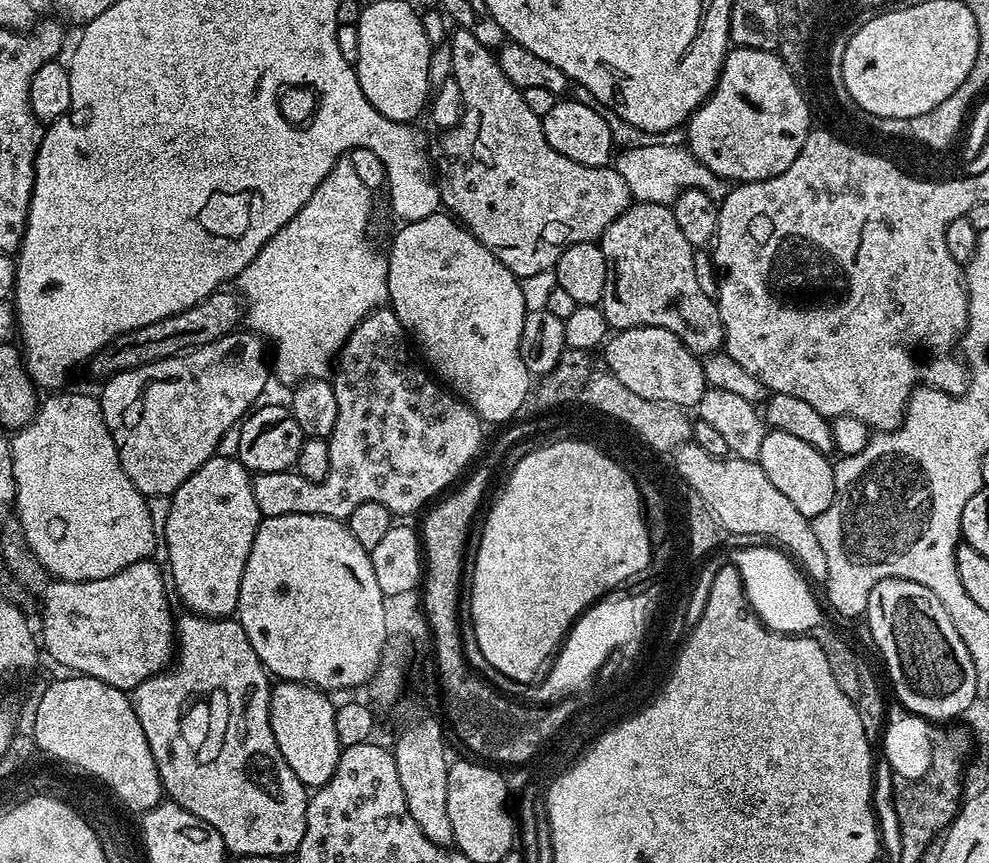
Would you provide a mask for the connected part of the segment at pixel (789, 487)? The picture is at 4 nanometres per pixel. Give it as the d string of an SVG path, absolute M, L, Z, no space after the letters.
M768 430L762 438L758 463L766 478L774 482L774 487L786 494L786 498L790 498L790 503L798 509L798 514L815 518L830 507L830 502L834 502L834 464L828 459L825 453L802 442L802 438L794 438L794 434Z

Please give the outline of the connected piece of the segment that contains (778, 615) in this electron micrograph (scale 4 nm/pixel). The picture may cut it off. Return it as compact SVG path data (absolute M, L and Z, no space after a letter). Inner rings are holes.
M762 546L740 548L730 556L730 562L742 574L748 603L772 631L781 634L809 633L826 618L810 588L812 586L799 567L781 549Z

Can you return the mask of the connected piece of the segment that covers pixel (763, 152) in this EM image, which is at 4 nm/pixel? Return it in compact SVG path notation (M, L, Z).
M733 47L716 88L688 119L686 147L721 180L749 184L782 174L798 158L810 131L808 120L808 104L776 52Z

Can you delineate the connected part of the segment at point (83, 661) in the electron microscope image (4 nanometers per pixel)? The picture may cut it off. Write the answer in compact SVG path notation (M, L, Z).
M149 558L146 560L139 560L138 562L134 562L130 566L126 566L122 570L118 570L118 574L114 574L113 576L101 576L99 578L48 578L45 579L45 584L40 588L40 624L44 627L44 640L42 636L42 648L49 652L50 655L53 656L54 659L57 660L60 664L65 664L68 667L68 670L71 670L73 673L79 674L81 676L93 676L94 678L98 678L102 682L106 682L110 686L114 686L115 688L120 688L123 692L131 693L133 690L142 683L143 680L146 678L150 678L151 676L156 676L159 672L165 671L173 663L174 660L174 653L177 651L178 648L178 637L176 634L176 620L174 619L174 615L172 616L172 612L168 609L168 592L170 596L170 588L169 585L166 583L166 576L165 573L162 571L160 573L160 568L158 565L155 564L155 559Z

